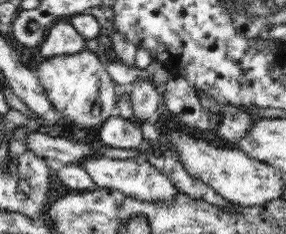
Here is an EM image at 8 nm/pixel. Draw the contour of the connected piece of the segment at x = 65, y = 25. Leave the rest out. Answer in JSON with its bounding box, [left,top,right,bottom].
[39,22,84,59]

